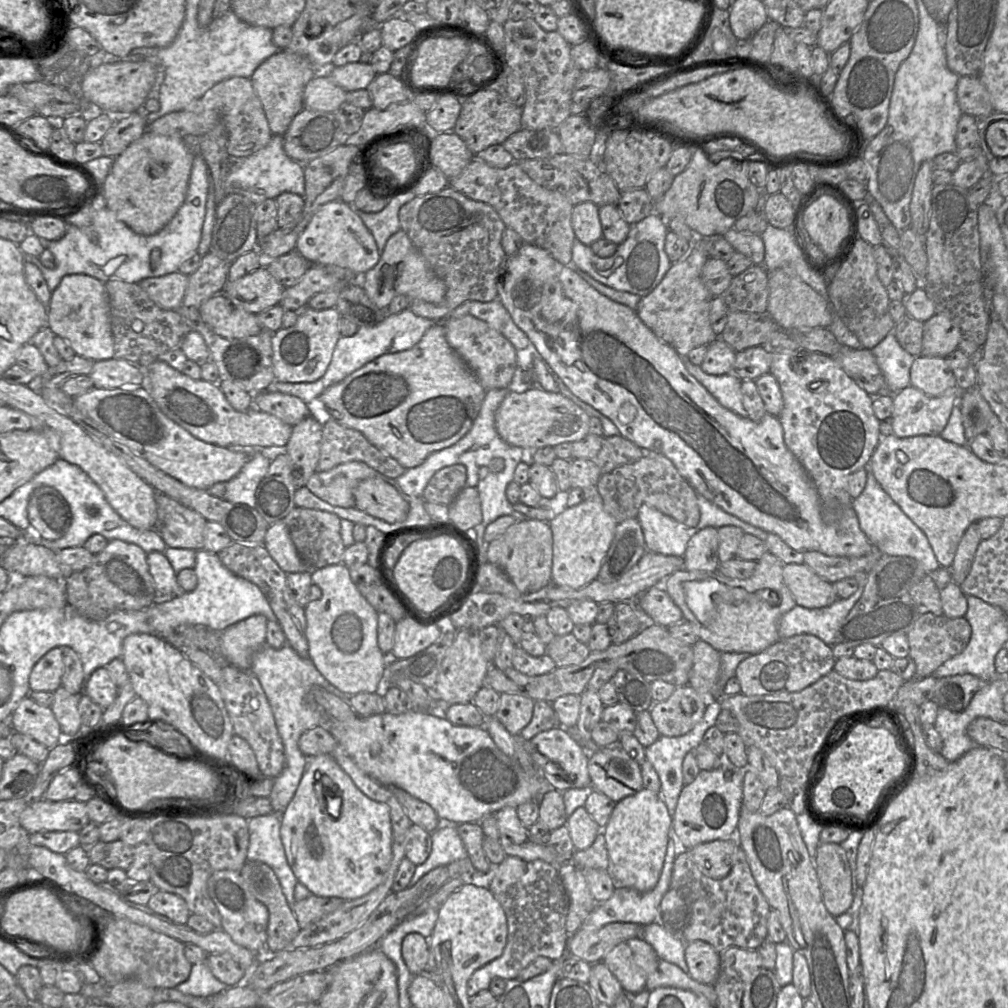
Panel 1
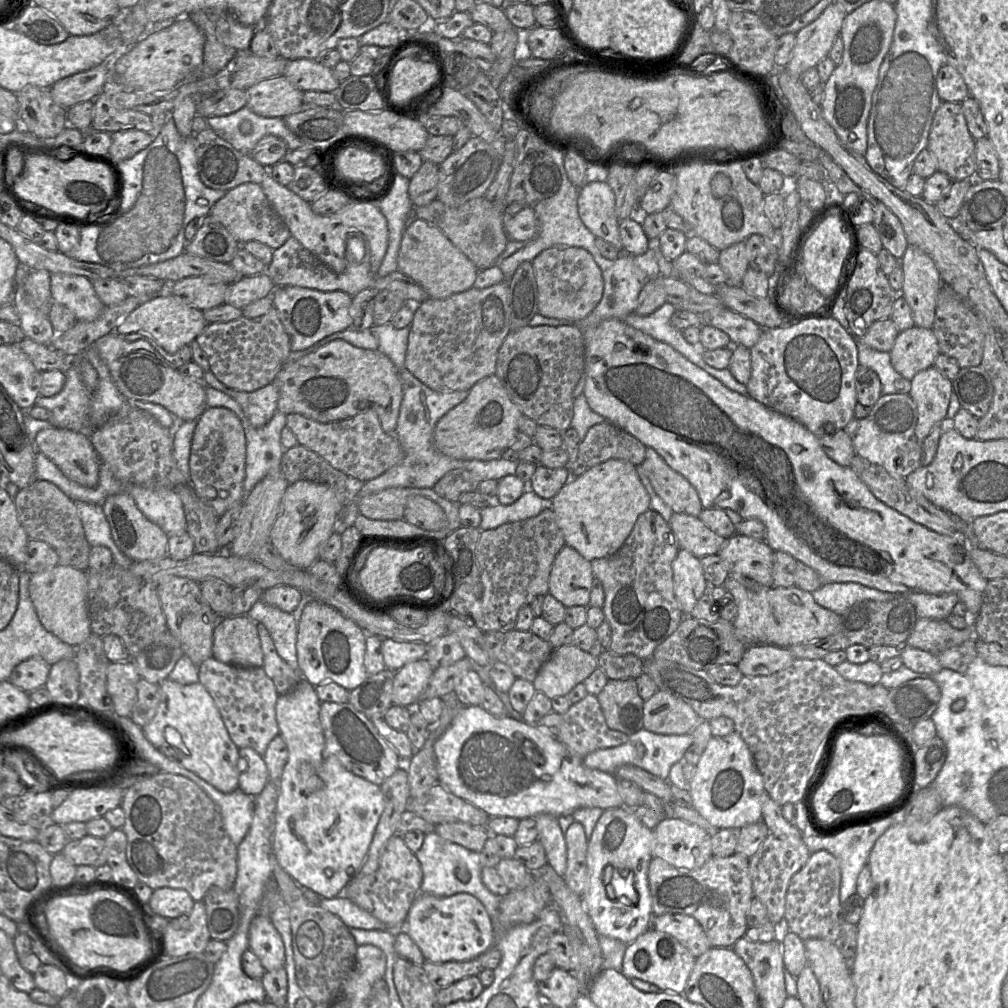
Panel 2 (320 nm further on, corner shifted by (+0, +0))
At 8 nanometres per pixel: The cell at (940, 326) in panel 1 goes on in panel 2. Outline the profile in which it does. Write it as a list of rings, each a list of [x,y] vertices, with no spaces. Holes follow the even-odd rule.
[[[914,325],[898,334],[889,353],[893,368],[911,381],[918,372],[934,365],[940,349],[932,328]]]

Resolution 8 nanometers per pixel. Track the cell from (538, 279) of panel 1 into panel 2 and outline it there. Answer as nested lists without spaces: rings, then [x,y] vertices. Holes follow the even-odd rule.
[[[619,319],[604,320],[594,327],[586,329],[584,331],[584,340],[586,383],[583,395],[586,397],[591,410],[603,416],[607,422],[637,438],[646,448],[654,449],[669,467],[691,483],[698,493],[703,509],[731,509],[738,513],[743,520],[757,519],[761,521],[766,528],[764,541],[770,548],[773,551],[787,552],[797,561],[814,569],[820,576],[823,584],[855,582],[890,593],[925,592],[935,595],[955,593],[959,600],[967,606],[968,615],[973,625],[980,611],[988,580],[982,577],[973,563],[970,555],[971,544],[964,535],[960,533],[952,535],[939,534],[889,507],[874,496],[851,467],[841,466],[831,460],[822,449],[818,437],[802,424],[766,407],[748,395],[741,395],[730,390],[719,380],[690,362],[669,344],[652,338],[642,331],[631,327],[625,321]]]

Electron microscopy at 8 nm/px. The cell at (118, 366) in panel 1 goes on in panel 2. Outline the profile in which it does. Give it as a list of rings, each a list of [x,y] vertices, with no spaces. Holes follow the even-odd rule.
[[[26,337],[18,345],[40,372],[51,370],[66,372],[71,366],[71,358],[79,357],[66,356],[51,346],[35,343]]]

